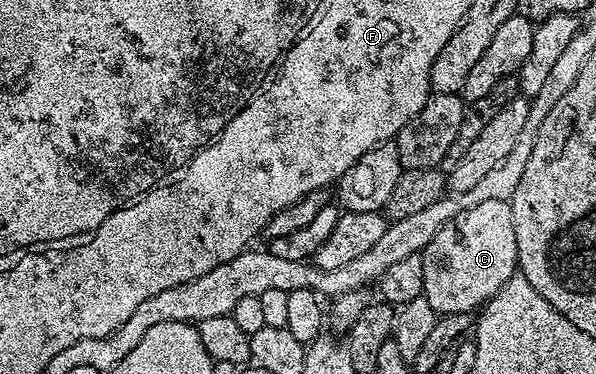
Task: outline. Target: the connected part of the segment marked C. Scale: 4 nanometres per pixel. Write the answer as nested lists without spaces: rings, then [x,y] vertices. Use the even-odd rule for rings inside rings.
[[[492,200],[491,202],[479,202],[479,206],[471,206],[463,209],[421,253],[423,258],[423,294],[427,302],[439,314],[447,312],[473,312],[485,305],[518,271],[517,267],[517,243],[515,242],[515,222],[511,218],[511,206],[508,200]]]

